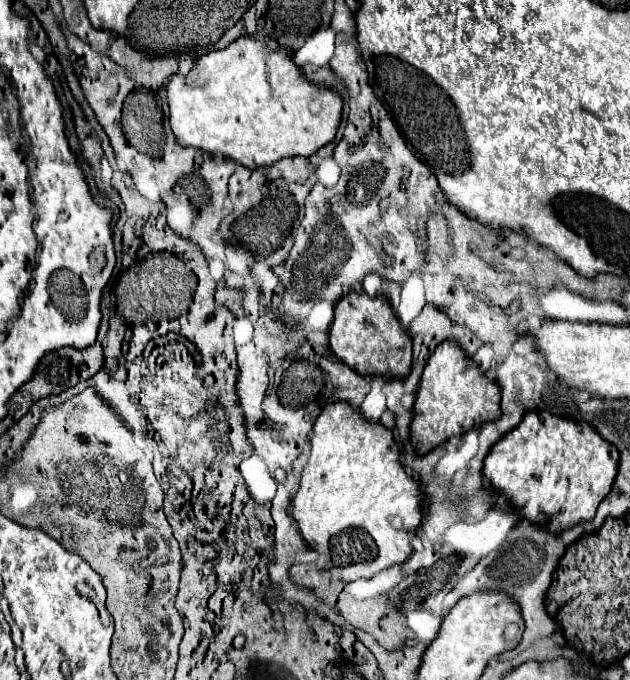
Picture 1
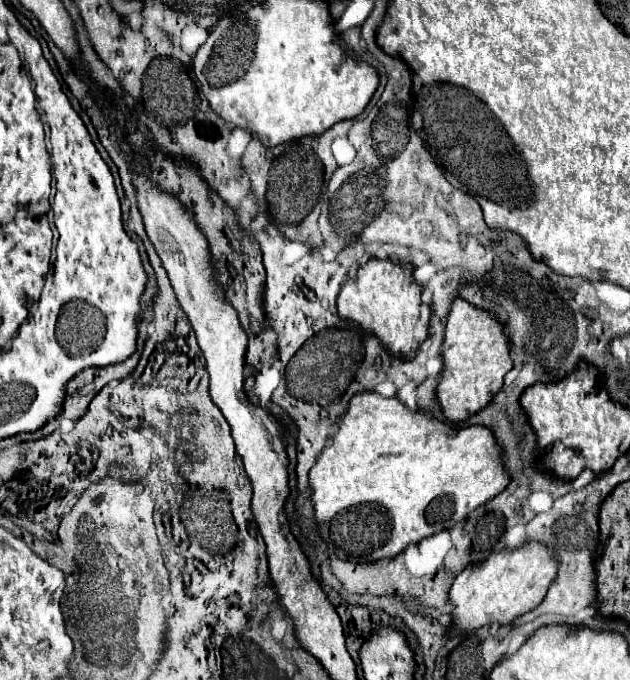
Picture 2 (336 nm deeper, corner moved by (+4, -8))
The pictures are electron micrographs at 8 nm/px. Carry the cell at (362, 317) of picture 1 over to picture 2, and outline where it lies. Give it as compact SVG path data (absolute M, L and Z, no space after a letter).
M372 258L362 264L354 280L348 280L338 294L338 312L342 318L350 318L366 332L374 332L386 350L402 360L414 358L418 350L418 338L422 342L428 336L432 310L420 300L422 286L412 276L412 264L392 264L392 260Z

